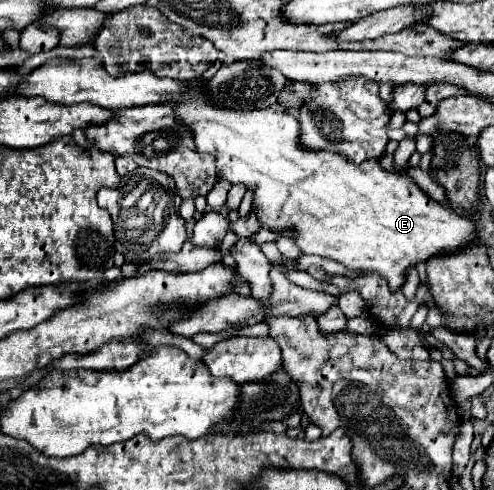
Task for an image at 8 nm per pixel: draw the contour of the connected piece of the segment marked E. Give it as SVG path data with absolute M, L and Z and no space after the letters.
M92 57L74 61L54 59L26 75L24 81L16 87L16 93L24 97L40 95L60 105L88 101L114 111L150 103L176 103L176 113L180 121L194 133L198 153L210 153L216 157L218 175L230 183L246 183L250 189L256 187L252 211L256 213L262 225L268 225L270 229L294 229L294 241L302 249L302 253L334 259L346 265L348 269L366 269L382 275L388 281L392 293L402 289L410 267L428 261L436 255L458 253L460 249L466 249L476 243L478 231L474 227L474 221L430 199L406 173L388 173L380 167L378 159L356 165L336 153L304 151L298 147L298 121L282 107L230 111L216 107L204 91L202 83L198 83L196 87L190 85L192 83L158 79L150 71L124 73L122 77L114 79L104 71L98 57Z

